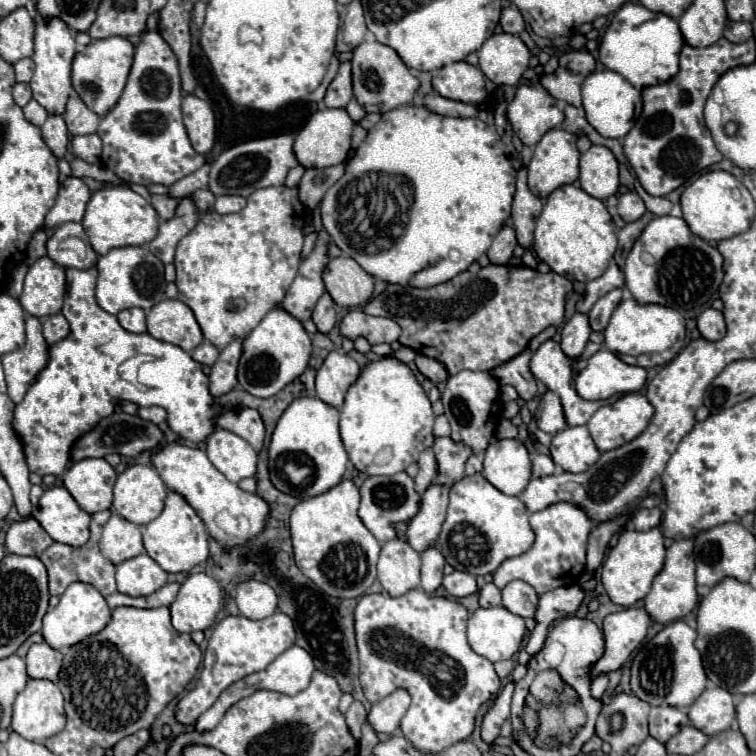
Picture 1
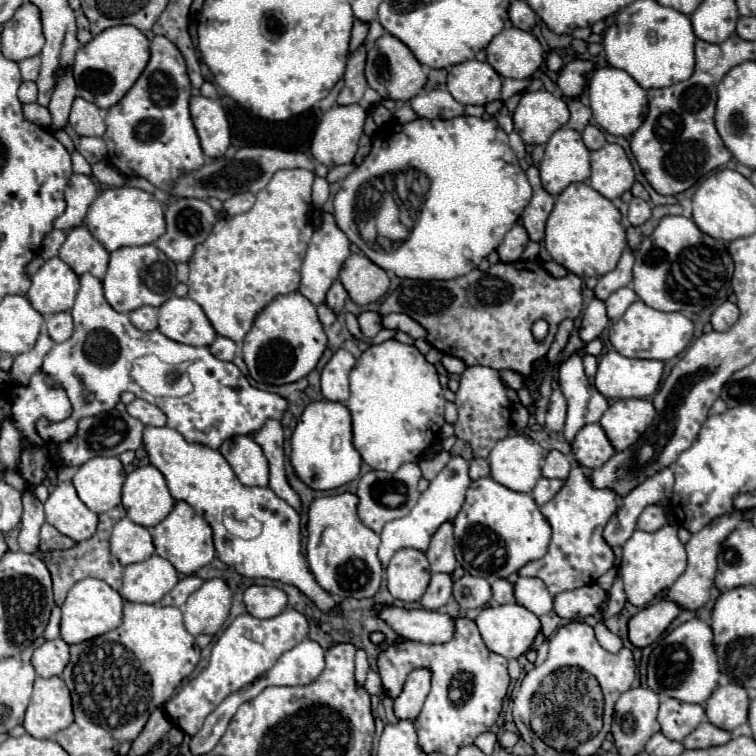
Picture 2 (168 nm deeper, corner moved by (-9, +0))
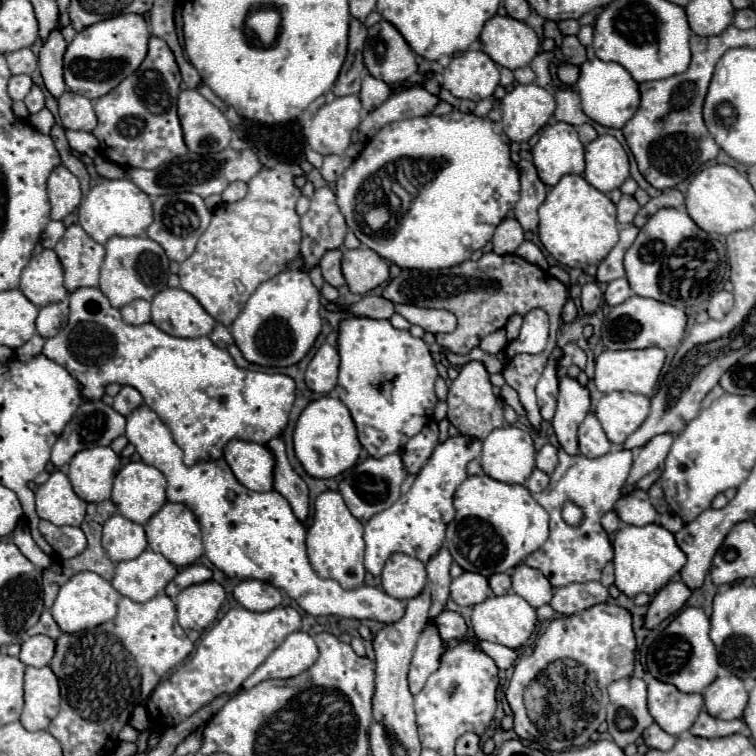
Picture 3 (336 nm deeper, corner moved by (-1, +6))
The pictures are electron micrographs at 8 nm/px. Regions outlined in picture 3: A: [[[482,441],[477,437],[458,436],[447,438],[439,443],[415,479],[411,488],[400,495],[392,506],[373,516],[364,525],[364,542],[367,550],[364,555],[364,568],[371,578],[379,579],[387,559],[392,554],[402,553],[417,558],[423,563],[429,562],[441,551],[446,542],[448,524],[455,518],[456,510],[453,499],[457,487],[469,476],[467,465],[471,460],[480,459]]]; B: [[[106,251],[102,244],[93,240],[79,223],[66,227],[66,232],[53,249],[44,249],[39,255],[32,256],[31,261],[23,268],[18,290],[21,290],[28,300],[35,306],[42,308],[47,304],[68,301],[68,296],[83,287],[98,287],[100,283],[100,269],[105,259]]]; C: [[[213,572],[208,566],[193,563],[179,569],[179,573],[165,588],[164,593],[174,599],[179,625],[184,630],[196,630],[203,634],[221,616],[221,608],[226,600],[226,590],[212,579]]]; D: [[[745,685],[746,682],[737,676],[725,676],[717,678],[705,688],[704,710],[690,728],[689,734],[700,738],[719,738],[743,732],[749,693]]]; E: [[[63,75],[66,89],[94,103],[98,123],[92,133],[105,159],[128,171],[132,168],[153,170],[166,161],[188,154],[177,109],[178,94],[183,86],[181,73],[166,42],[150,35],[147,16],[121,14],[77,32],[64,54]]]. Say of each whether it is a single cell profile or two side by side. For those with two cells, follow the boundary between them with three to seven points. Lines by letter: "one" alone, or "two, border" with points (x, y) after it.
A: one
B: two, border (51, 249), (56, 253), (60, 262), (63, 270), (63, 284), (68, 294)
C: two, border (211, 579), (184, 587), (174, 599)
D: two, border (705, 708), (708, 713), (721, 719), (740, 718), (742, 720)
E: two, border (150, 35), (146, 55), (142, 62), (109, 91), (93, 101)

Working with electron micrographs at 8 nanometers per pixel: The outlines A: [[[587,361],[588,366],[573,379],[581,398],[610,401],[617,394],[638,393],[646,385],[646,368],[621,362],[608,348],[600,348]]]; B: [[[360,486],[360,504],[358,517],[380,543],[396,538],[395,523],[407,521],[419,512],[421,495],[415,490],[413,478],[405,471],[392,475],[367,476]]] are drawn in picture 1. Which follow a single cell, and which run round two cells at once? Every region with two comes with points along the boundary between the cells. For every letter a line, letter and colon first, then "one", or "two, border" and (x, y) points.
A: one
B: one

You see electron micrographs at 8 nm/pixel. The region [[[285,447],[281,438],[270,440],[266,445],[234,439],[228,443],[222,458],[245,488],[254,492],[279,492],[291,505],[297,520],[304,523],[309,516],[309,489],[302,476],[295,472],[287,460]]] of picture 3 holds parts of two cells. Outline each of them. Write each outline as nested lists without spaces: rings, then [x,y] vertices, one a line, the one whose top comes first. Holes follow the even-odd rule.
[[[283,439],[270,440],[266,445],[273,451],[276,459],[274,490],[279,492],[289,502],[297,520],[304,523],[309,516],[308,486],[302,476],[298,472],[295,472],[289,460],[287,460],[288,458],[285,453],[286,446]]]
[[[234,439],[222,458],[245,488],[254,492],[274,490],[276,459],[267,445]]]

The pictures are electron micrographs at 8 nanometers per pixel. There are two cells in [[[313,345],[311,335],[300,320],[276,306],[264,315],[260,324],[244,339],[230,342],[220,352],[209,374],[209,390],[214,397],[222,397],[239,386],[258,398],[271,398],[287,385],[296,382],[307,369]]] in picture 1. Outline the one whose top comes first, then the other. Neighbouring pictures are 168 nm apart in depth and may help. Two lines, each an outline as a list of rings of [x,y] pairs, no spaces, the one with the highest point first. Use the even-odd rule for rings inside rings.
[[[276,306],[264,315],[260,324],[248,332],[242,342],[237,366],[238,386],[258,398],[271,398],[287,385],[296,382],[307,369],[313,345],[311,335],[300,320]]]
[[[243,339],[230,342],[220,352],[209,374],[209,390],[214,397],[222,397],[238,386],[237,366],[242,354]]]

